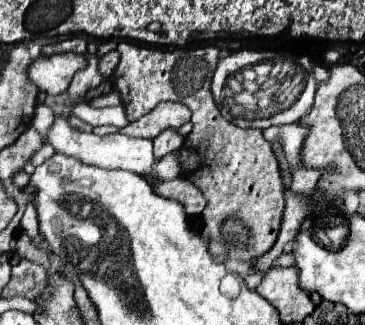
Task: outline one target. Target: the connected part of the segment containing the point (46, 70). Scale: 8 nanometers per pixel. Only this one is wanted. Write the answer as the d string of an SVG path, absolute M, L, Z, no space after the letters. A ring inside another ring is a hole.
M57 53L39 55L27 69L27 77L35 81L37 89L47 95L63 93L77 69L85 65L85 55L77 53Z

